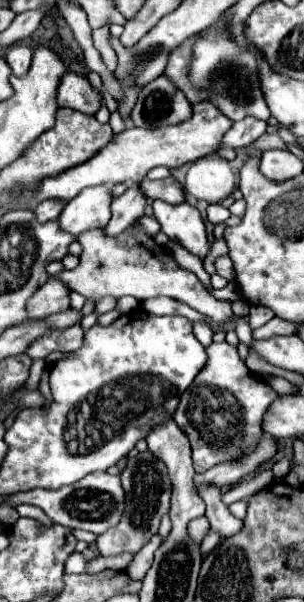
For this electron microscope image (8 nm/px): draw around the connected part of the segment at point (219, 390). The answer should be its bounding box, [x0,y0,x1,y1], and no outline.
[174,344,278,472]

